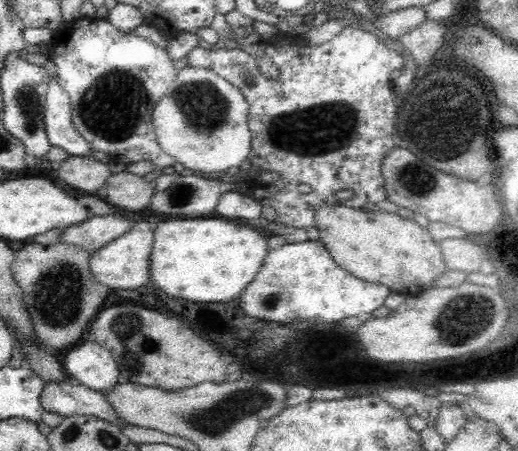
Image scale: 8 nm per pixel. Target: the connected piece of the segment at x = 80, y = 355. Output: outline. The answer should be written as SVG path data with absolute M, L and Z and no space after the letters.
M96 341L71 346L63 357L62 368L68 379L98 392L108 390L118 382L114 357Z

